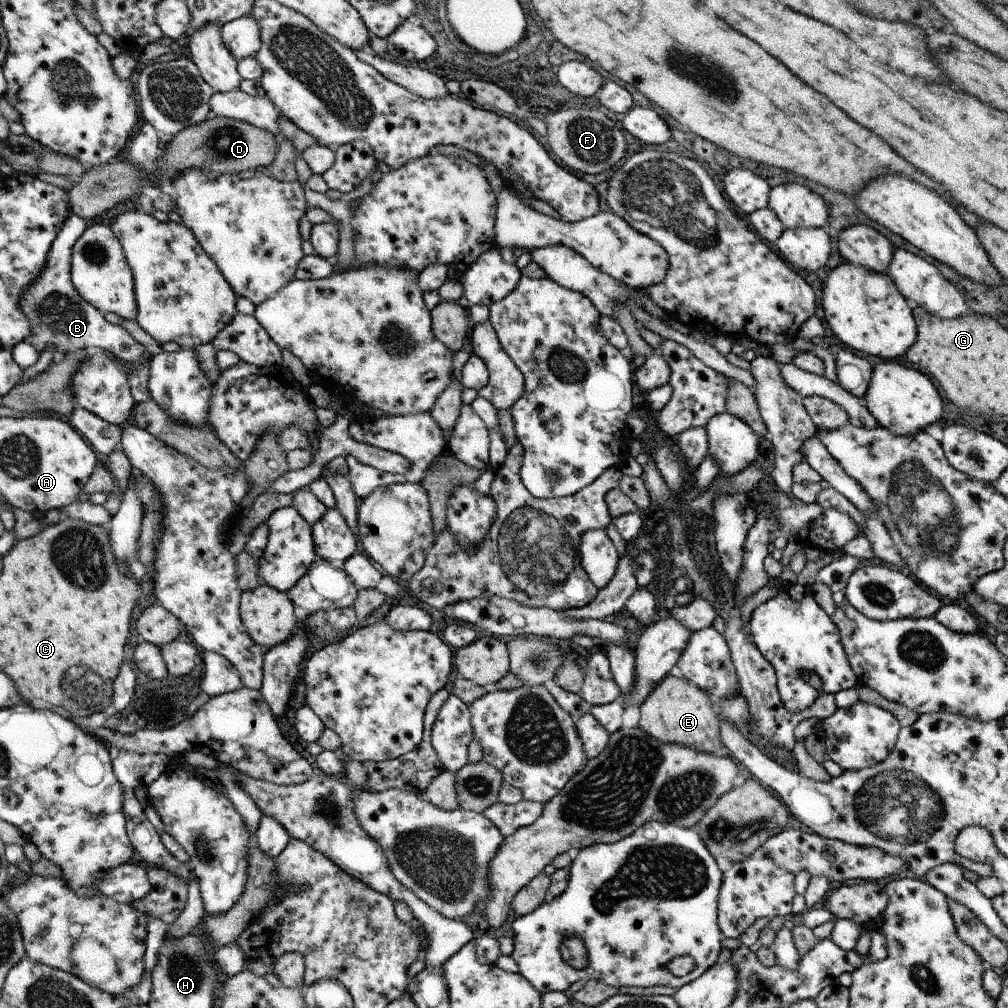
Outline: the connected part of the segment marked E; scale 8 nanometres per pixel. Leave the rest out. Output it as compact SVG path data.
M677 672L657 683L640 706L640 714L639 727L660 742L682 744L708 754L728 753L720 740L720 720L710 696Z

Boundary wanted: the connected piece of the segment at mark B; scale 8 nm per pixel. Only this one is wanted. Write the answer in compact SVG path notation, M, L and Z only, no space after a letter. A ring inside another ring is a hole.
M71 213L63 224L54 246L51 247L47 258L47 266L38 279L34 280L24 292L20 300L20 308L24 316L30 320L32 334L26 342L32 344L40 355L47 347L53 346L56 356L61 358L68 352L82 349L103 349L116 354L120 360L129 364L149 364L153 357L144 345L138 343L122 326L112 324L104 318L104 314L92 304L88 304L80 296L71 280L71 256L73 246L78 237L86 230L86 221Z

